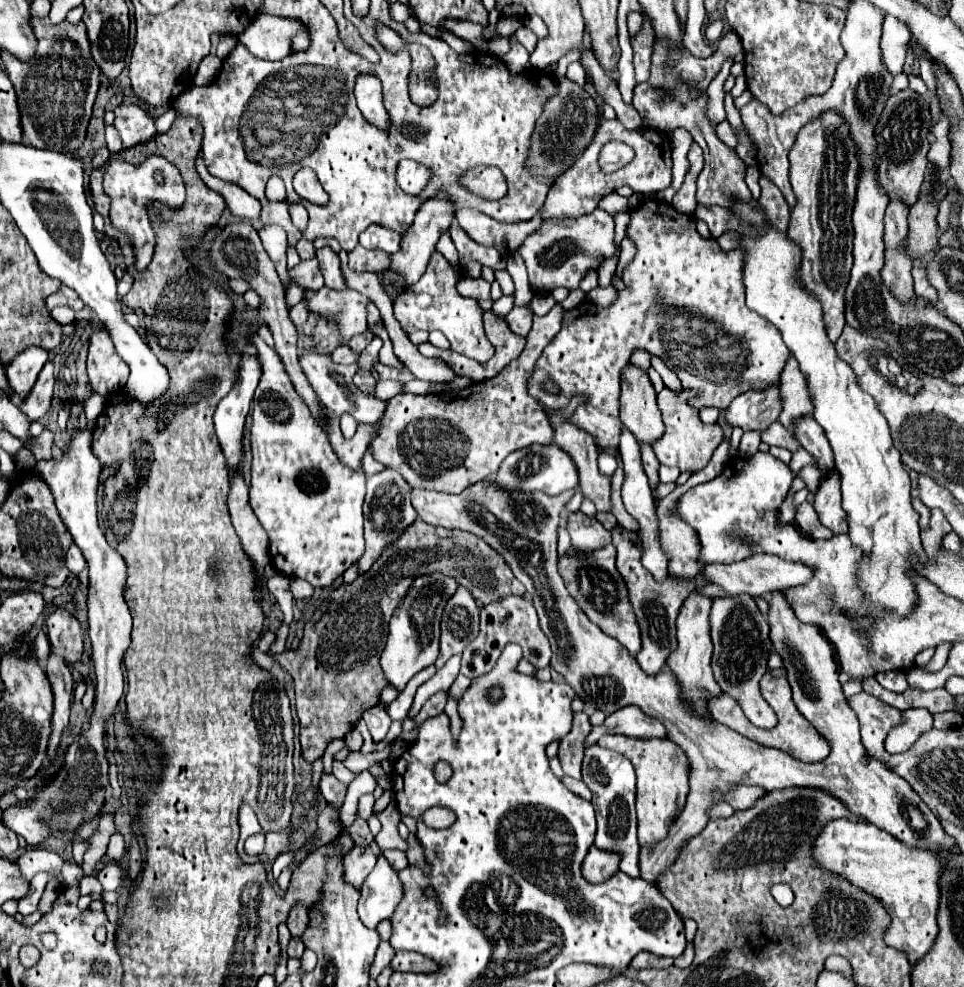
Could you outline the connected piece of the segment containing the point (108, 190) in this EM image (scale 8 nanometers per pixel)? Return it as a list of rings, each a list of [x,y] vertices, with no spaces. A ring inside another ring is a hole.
[[[147,156],[139,166],[129,164],[125,160],[111,160],[107,162],[105,174],[103,174],[103,190],[111,198],[111,214],[109,214],[111,224],[129,238],[129,244],[133,246],[135,268],[143,272],[151,262],[155,240],[157,240],[147,216],[147,206],[153,202],[161,202],[171,210],[179,210],[185,202],[185,186],[181,182],[181,174],[175,168],[175,164],[171,164],[163,156]],[[155,170],[163,172],[165,176],[163,184],[155,182]]]

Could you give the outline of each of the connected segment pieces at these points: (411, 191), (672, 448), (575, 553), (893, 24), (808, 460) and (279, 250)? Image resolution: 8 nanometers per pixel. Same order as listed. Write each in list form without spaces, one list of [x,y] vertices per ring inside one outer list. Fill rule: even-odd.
[[[401,160],[397,166],[397,184],[409,196],[419,196],[429,180],[423,180],[425,168],[413,160]]]
[[[663,388],[657,394],[657,406],[659,406],[661,416],[663,416],[665,436],[661,440],[657,440],[657,444],[653,444],[653,450],[663,466],[675,466],[681,472],[695,474],[709,464],[715,448],[723,440],[723,430],[719,424],[703,424],[699,420],[699,412],[687,404],[687,398],[691,394],[693,394],[691,390],[681,390],[679,394],[673,394],[667,388]]]
[[[609,544],[599,550],[581,552],[571,546],[565,556],[559,556],[559,574],[563,576],[569,594],[577,600],[587,618],[597,624],[605,634],[617,638],[635,656],[641,648],[641,634],[629,606],[625,582],[615,568],[615,548]]]
[[[885,16],[883,22],[883,36],[881,36],[881,56],[887,72],[891,76],[897,76],[903,72],[905,56],[907,56],[907,46],[909,46],[911,34],[909,28],[899,22],[893,16]]]
[[[800,448],[793,453],[789,467],[794,477],[796,477],[801,468],[808,464],[815,466],[815,460],[813,460],[813,457],[805,449]]]
[[[271,224],[271,226],[263,226],[259,230],[259,236],[261,236],[261,242],[267,250],[267,254],[271,256],[271,260],[275,262],[275,268],[279,272],[279,278],[283,282],[287,282],[289,274],[287,274],[287,264],[285,264],[285,252],[287,252],[287,236],[285,236],[285,230],[277,224]]]

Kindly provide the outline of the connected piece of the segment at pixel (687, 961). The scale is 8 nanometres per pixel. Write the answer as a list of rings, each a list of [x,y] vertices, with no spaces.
[[[688,942],[683,954],[675,958],[674,965],[679,968],[687,968],[692,964],[694,955],[695,955],[695,951],[694,951],[693,943]]]

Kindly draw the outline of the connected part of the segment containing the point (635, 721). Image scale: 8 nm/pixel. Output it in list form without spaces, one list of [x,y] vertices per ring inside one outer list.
[[[625,706],[625,710],[613,712],[611,716],[605,718],[601,726],[595,726],[583,742],[585,748],[593,746],[603,734],[623,734],[623,736],[643,738],[643,740],[645,738],[667,738],[667,730],[659,720],[641,714],[641,710],[633,706]]]

